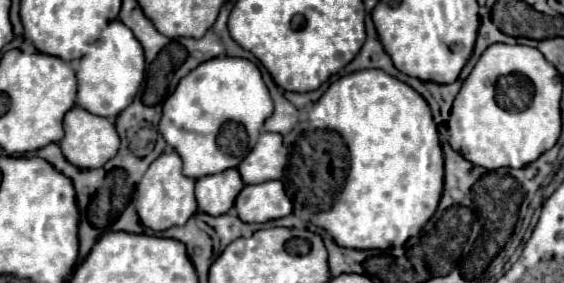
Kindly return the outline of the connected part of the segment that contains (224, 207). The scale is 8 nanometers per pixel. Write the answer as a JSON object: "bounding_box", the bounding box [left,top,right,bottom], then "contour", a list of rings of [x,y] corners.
{"bounding_box":[195,168,245,216],"contour":[[[235,168],[213,174],[209,178],[199,178],[195,184],[195,198],[199,210],[211,216],[221,216],[229,212],[243,186],[245,184],[241,182],[241,176]]]}

